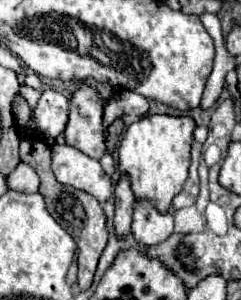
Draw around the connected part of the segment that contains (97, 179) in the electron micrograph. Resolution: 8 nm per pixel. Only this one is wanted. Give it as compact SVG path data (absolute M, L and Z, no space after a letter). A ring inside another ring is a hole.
M66 143L52 145L52 171L60 183L82 189L100 203L112 195L112 181L100 167L100 161Z

